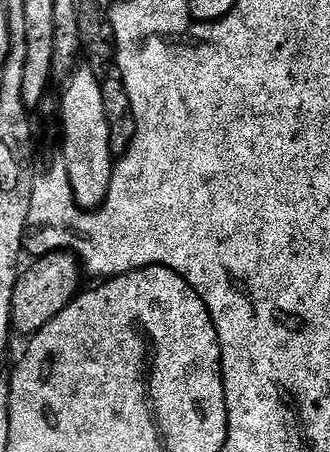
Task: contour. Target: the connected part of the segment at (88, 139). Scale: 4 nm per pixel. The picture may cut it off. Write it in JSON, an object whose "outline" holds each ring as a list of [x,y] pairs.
{"outline":[[[89,67],[71,71],[62,88],[62,160],[68,174],[70,195],[79,208],[93,210],[102,205],[110,185],[112,149],[99,77]]]}

